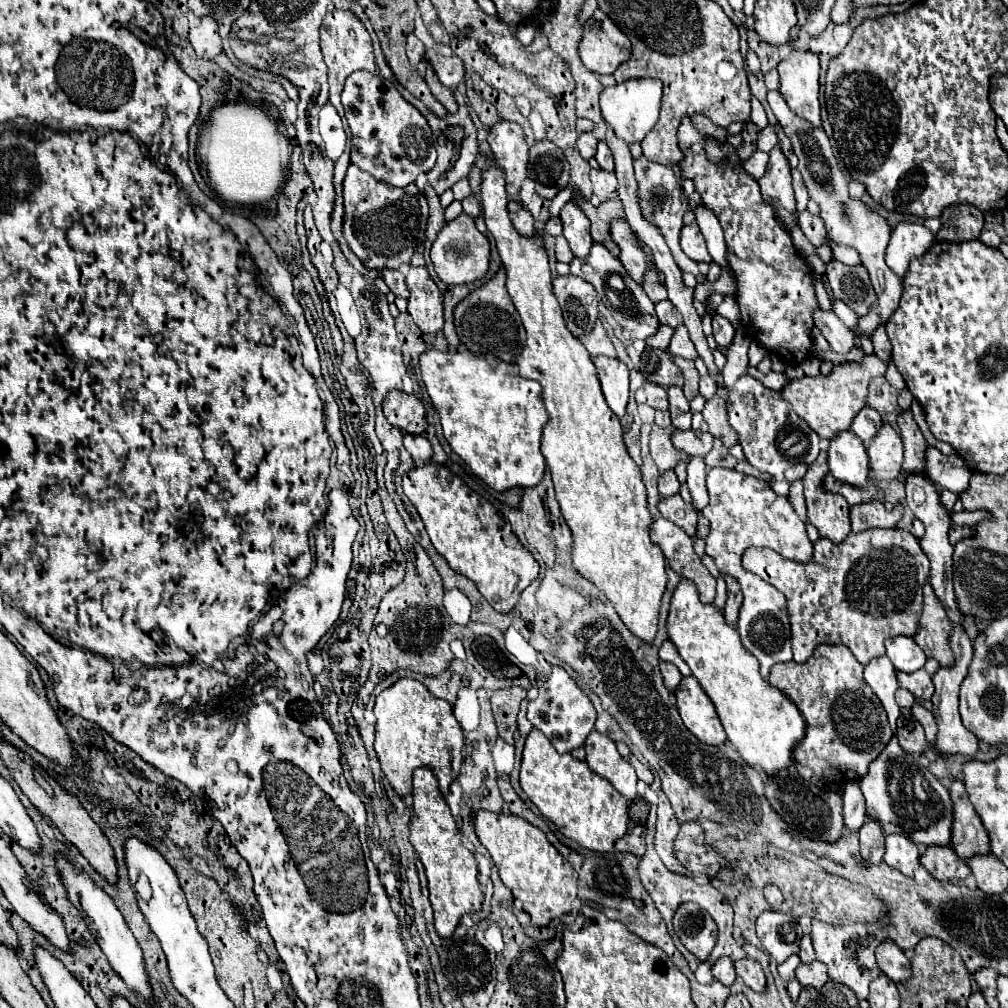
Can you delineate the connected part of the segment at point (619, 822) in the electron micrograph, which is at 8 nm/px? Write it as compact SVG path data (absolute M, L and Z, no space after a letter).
M532 728L524 744L520 786L566 838L588 850L612 852L614 842L628 830L628 800L608 780L590 772L586 762L576 760L572 754L558 754L536 728Z

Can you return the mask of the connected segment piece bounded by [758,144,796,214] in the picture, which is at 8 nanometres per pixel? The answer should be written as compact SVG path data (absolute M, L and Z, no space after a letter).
M776 144L770 152L770 162L766 166L766 174L758 180L760 192L766 204L770 204L774 210L784 208L792 214L796 214L796 200L792 190L792 178L790 178L790 164L788 158L782 154L780 144Z

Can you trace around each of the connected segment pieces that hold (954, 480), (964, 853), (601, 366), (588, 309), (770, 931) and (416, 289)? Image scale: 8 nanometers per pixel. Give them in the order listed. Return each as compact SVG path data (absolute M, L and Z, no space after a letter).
M928 448L926 450L926 470L928 470L930 480L936 482L944 490L962 494L968 488L970 470L964 464L964 460L960 460L960 456L956 454L944 456L936 448Z
M954 780L948 788L954 806L954 822L952 822L952 848L962 858L968 860L972 856L990 854L990 840L980 822L980 816L972 810L968 802L968 794L960 780Z
M594 356L592 358L598 380L604 392L604 398L612 412L622 418L628 404L628 368L618 358L606 358L606 356Z
M558 276L552 282L552 292L560 302L568 330L574 336L590 332L598 320L598 296L592 284L578 276Z
M766 910L756 920L756 934L764 950L776 962L784 962L788 956L800 950L802 928L798 924L798 918L792 914Z
M410 268L406 274L406 286L410 290L408 312L422 332L434 334L444 326L442 296L426 268Z

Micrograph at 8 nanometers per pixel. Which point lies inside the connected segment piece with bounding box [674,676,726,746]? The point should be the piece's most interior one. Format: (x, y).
(698, 714)

